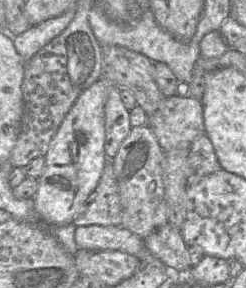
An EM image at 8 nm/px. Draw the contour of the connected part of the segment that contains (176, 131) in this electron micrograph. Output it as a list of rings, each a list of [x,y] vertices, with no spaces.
[[[190,96],[165,97],[146,124],[165,153],[189,150],[192,142],[205,134],[202,103]]]

